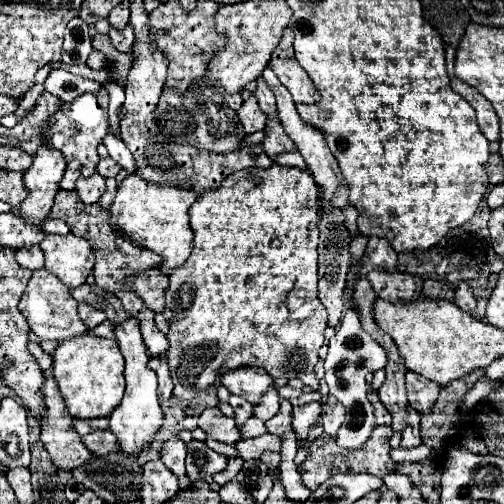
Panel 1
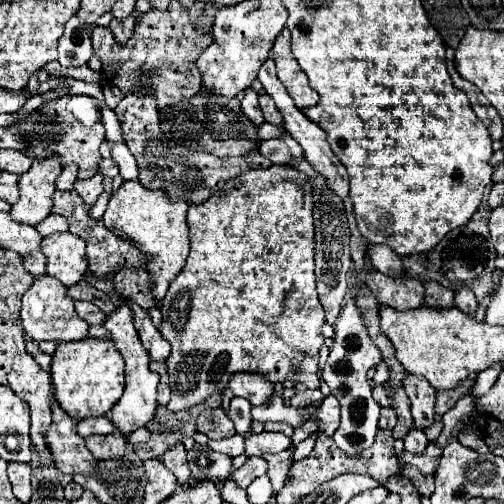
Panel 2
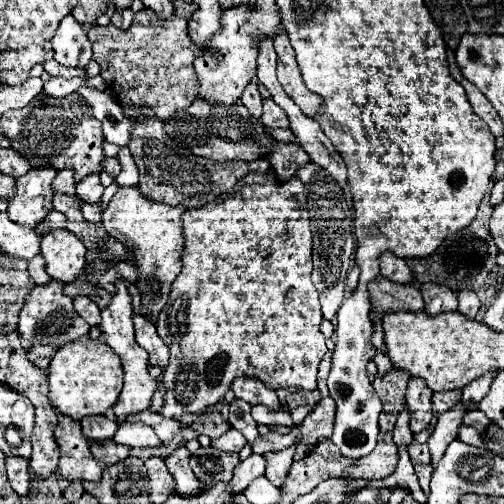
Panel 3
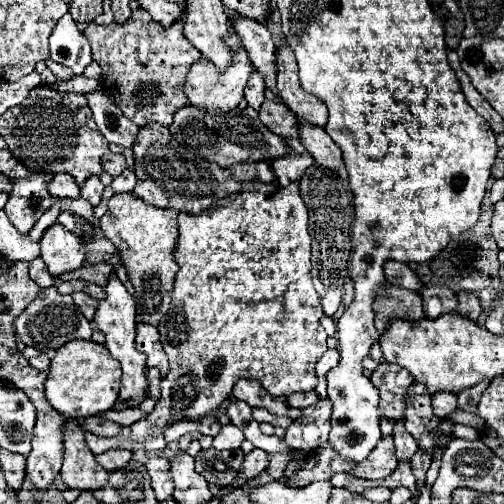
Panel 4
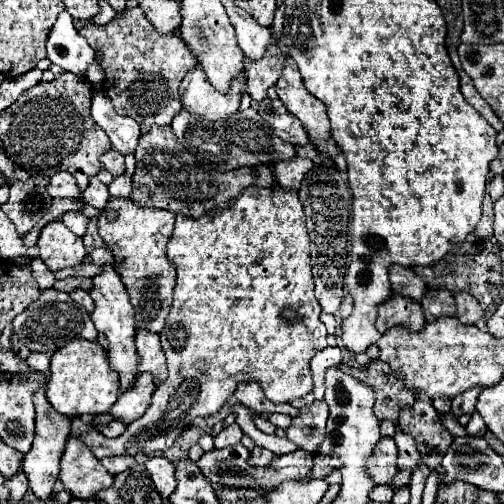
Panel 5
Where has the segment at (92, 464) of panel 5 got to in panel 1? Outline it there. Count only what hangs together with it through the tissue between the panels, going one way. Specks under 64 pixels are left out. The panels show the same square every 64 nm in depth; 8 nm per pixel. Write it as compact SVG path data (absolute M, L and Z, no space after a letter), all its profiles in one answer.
M46 372L44 384L40 388L46 404L46 414L42 418L40 440L50 454L50 460L60 470L72 470L92 456L82 444L82 438L72 428L72 416L60 396L58 384L50 372Z

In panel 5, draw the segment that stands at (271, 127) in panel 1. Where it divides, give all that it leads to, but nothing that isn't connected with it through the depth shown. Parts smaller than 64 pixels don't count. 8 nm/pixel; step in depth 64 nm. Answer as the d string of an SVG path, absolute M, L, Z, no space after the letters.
M294 156L290 160L278 162L274 166L274 176L278 180L278 184L284 190L298 190L300 188L300 180L304 178L304 174L314 166L314 162L310 158L300 158Z

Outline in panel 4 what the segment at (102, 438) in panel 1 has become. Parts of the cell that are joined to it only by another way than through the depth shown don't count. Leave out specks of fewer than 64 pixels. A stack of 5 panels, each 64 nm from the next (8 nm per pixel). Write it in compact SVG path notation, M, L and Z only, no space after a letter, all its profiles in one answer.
M112 448L112 450L106 450L104 454L96 456L98 464L102 468L106 468L108 472L112 472L116 468L122 468L130 458L132 458L132 452L130 450L122 450L122 448Z

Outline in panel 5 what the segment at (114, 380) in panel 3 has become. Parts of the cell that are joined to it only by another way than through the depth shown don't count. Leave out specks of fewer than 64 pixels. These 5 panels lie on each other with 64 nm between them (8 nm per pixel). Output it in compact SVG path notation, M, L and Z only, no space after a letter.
M72 340L62 346L50 362L50 378L46 384L48 402L64 416L76 418L82 414L104 414L118 400L118 372L110 368L108 352L90 340Z

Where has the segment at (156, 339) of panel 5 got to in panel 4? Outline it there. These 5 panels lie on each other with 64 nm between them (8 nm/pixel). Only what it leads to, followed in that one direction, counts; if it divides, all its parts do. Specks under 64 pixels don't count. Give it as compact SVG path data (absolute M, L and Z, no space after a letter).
M150 324L136 326L136 348L148 356L148 360L146 360L148 368L156 366L156 368L160 368L162 376L168 374L168 358L160 344L158 330L154 326L150 326Z

